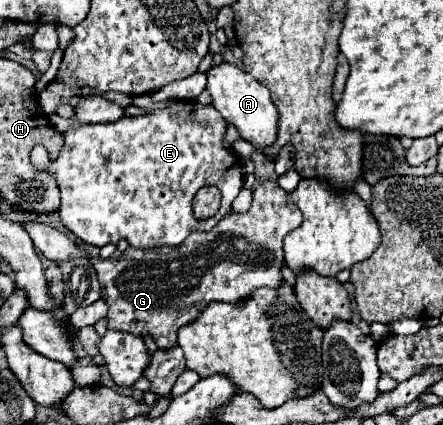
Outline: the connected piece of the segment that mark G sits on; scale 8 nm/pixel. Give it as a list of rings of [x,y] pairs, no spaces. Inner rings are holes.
[[[262,181],[252,189],[252,203],[246,213],[228,213],[216,229],[208,233],[192,233],[182,245],[176,249],[132,249],[128,247],[118,257],[102,259],[102,257],[90,257],[76,241],[72,241],[68,235],[42,225],[42,223],[28,223],[24,229],[30,233],[34,247],[48,257],[50,261],[62,261],[62,259],[76,259],[86,257],[92,261],[96,275],[102,285],[102,299],[108,303],[108,329],[118,329],[132,335],[150,335],[158,349],[172,349],[176,347],[176,331],[184,325],[190,325],[198,315],[200,309],[208,307],[214,301],[222,303],[242,303],[246,301],[252,291],[258,287],[276,287],[282,285],[282,267],[284,267],[284,253],[282,253],[282,239],[288,231],[296,229],[302,223],[302,213],[288,201],[286,191],[276,181]]]

